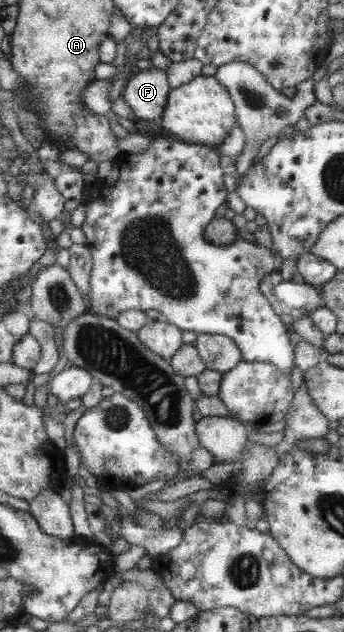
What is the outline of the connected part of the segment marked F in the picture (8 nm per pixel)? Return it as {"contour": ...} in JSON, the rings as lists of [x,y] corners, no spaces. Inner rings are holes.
{"contour":[[[152,66],[128,77],[122,98],[130,105],[134,116],[156,120],[163,118],[172,90],[167,72]]]}

